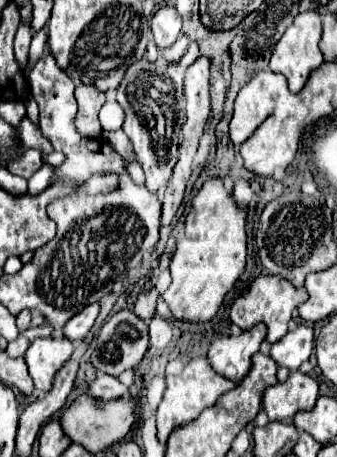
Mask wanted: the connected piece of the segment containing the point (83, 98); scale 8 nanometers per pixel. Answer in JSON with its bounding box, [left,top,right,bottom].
[76,85,104,137]

